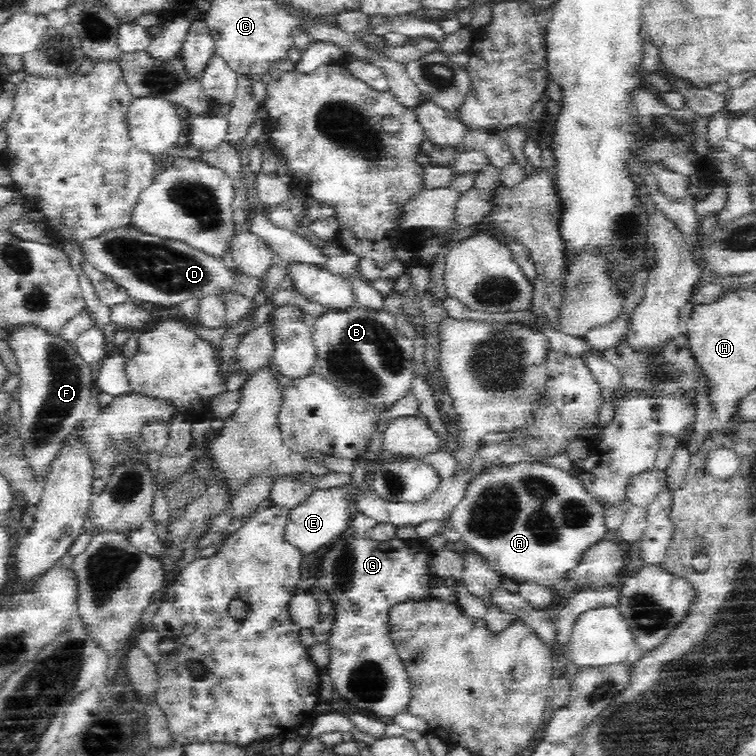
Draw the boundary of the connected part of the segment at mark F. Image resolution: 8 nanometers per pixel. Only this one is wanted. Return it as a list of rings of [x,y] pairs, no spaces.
[[[36,326],[18,328],[9,342],[20,367],[20,423],[17,434],[24,446],[29,468],[34,470],[37,482],[50,475],[51,464],[58,458],[68,434],[85,419],[88,402],[92,398],[90,365],[76,354],[74,344],[61,336],[51,336]]]

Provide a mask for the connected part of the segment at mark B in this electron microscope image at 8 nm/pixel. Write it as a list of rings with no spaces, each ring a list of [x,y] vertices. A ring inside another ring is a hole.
[[[370,308],[329,310],[315,320],[311,335],[317,350],[316,372],[336,385],[338,393],[364,405],[378,419],[411,392],[414,370],[414,341],[398,332],[394,314]]]

